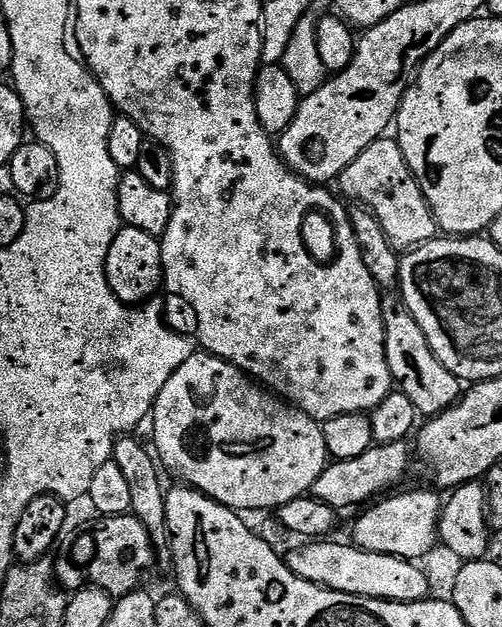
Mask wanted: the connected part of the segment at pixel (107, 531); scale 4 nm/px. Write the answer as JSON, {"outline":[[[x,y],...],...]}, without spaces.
{"outline":[[[133,513],[124,515],[102,517],[97,520],[99,523],[91,529],[87,535],[82,535],[78,543],[70,547],[70,551],[63,553],[54,563],[55,580],[67,592],[73,593],[84,586],[99,587],[104,589],[110,598],[117,601],[123,599],[128,593],[139,590],[146,579],[146,570],[154,563],[154,543],[150,540],[152,535],[151,528],[145,527],[144,524]]]}

